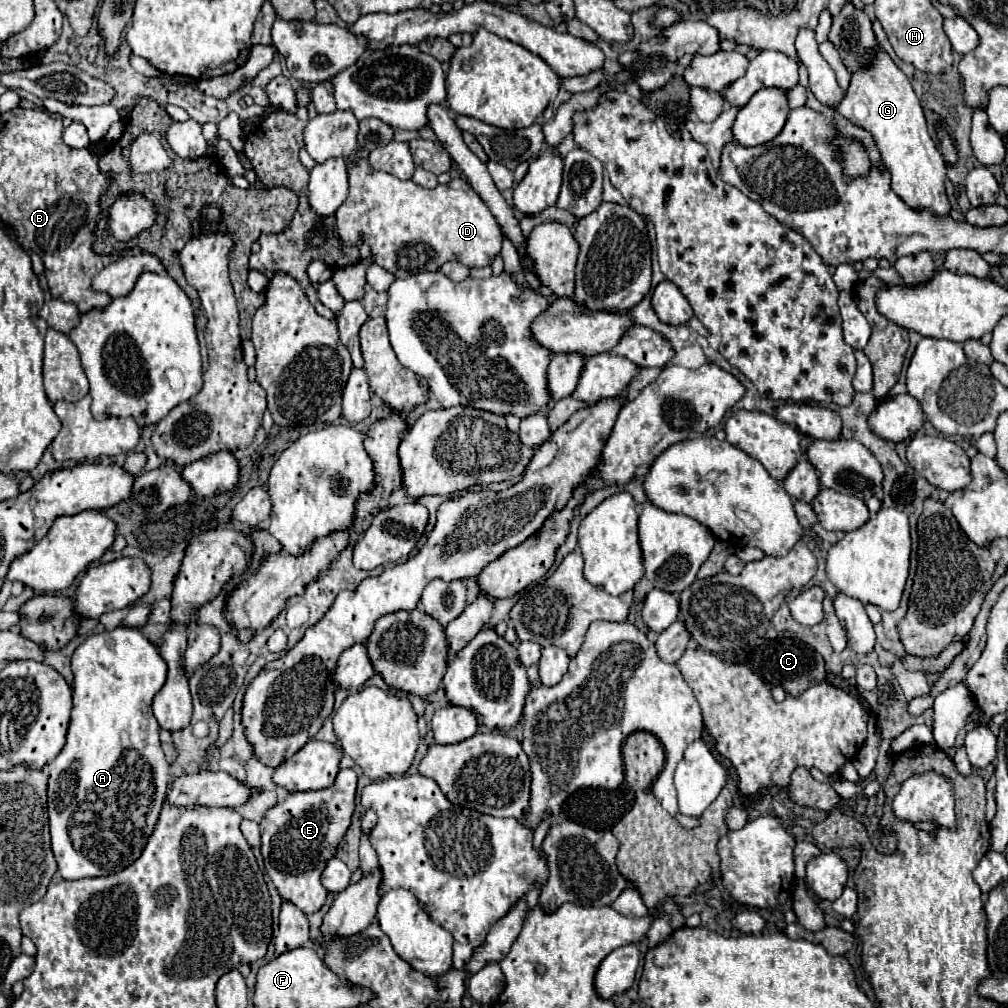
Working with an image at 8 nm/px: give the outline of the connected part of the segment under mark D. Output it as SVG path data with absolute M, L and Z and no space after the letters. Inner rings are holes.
M358 158L356 164L348 168L348 182L350 194L336 212L338 236L346 246L362 246L366 242L370 246L374 264L382 266L396 278L414 276L418 272L436 272L450 260L458 260L468 268L488 266L500 252L502 230L498 228L498 222L494 220L490 208L486 208L484 200L462 178L456 178L446 186L438 184L436 188L428 190L412 180L398 180L396 176L374 170L366 158Z

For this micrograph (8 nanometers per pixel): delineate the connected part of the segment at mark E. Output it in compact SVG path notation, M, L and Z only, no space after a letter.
M352 768L340 770L336 782L324 790L316 792L294 792L288 794L282 802L272 806L262 822L262 858L270 880L284 900L290 900L304 914L314 914L326 904L326 888L320 882L320 876L330 858L336 856L346 828L356 806L356 782L358 776Z

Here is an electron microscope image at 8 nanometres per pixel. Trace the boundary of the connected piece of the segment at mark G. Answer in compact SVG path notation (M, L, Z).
M876 50L870 66L852 74L850 90L842 102L834 104L834 112L852 124L868 130L878 146L884 166L892 174L892 190L912 208L928 208L938 216L950 212L946 198L946 164L934 140L928 134L920 100L916 98L908 76L892 62L884 50Z

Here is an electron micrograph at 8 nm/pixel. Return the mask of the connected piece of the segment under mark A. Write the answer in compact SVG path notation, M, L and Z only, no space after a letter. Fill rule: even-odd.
M118 626L114 630L104 630L100 634L94 634L86 638L72 656L72 672L74 672L74 682L72 682L72 718L68 726L68 742L64 750L48 764L50 766L50 780L48 780L48 814L50 814L50 836L52 836L52 852L58 862L58 872L62 874L64 880L80 880L80 878L92 878L92 876L110 876L126 866L130 866L144 850L148 836L154 830L154 824L158 820L162 802L166 798L168 790L168 764L164 758L164 752L160 748L158 732L160 726L152 714L152 698L154 694L164 686L166 682L166 662L162 660L158 646L148 640L148 636L138 630L138 628L128 628L128 626ZM136 750L140 758L124 758L126 752Z

